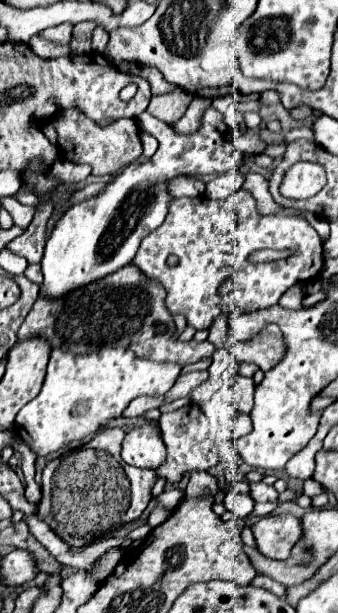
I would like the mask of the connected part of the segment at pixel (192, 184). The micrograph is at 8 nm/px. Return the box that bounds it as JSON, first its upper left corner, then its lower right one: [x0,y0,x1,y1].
[168,176,204,196]

